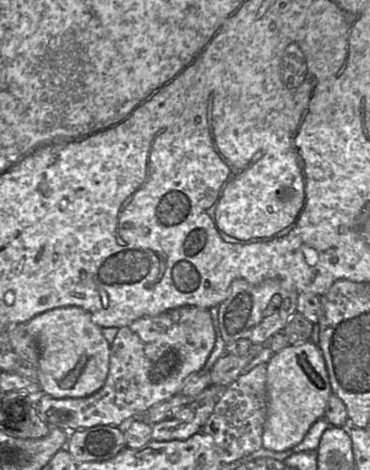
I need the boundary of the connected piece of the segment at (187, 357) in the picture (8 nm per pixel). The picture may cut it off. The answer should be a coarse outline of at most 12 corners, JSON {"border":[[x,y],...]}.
{"border":[[208,309],[119,328],[90,396],[36,397],[66,432],[119,427],[179,394],[216,341]]}

